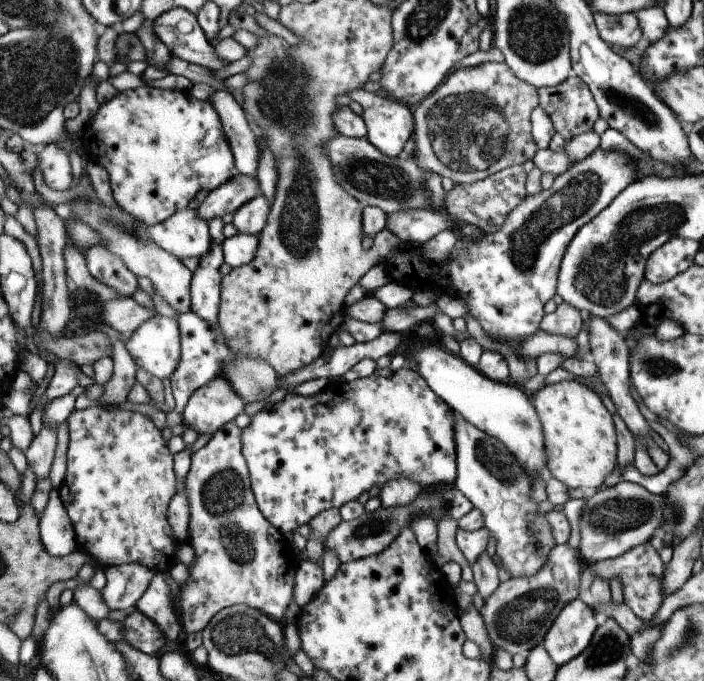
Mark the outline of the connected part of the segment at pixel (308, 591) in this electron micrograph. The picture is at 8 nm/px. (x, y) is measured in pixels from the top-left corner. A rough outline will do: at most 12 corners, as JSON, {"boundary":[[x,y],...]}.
{"boundary":[[301,560],[295,602],[303,608],[325,586],[321,564]]}

